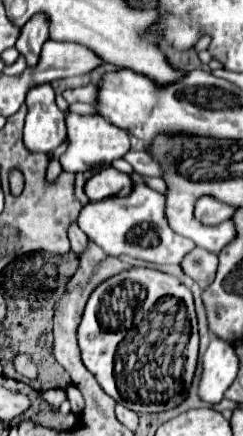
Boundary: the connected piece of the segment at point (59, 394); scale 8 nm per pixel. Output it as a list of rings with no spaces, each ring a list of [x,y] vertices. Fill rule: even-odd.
[[[52,389],[52,391],[40,391],[40,397],[52,407],[52,409],[60,409],[60,405],[68,399],[64,389]]]

